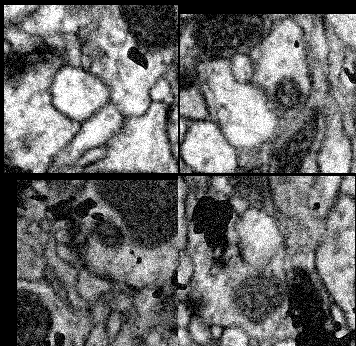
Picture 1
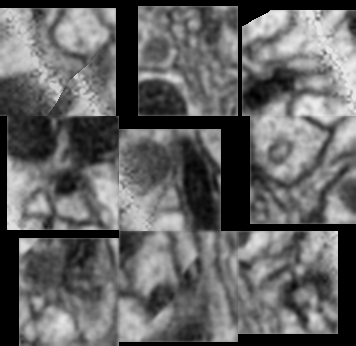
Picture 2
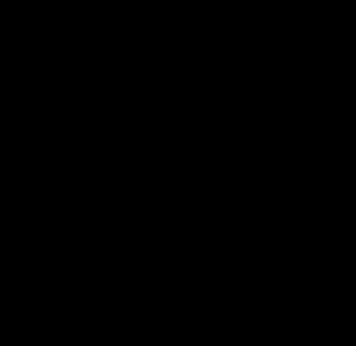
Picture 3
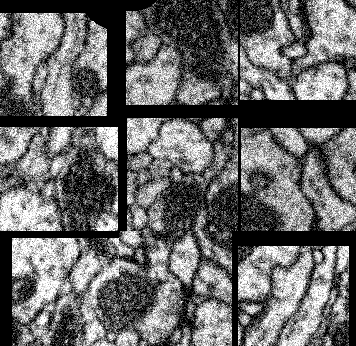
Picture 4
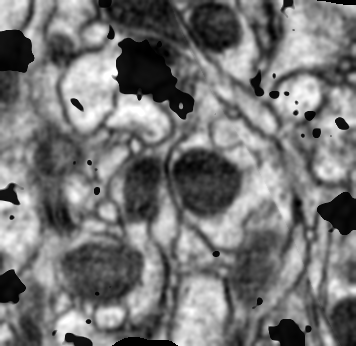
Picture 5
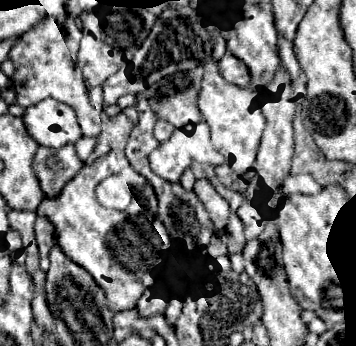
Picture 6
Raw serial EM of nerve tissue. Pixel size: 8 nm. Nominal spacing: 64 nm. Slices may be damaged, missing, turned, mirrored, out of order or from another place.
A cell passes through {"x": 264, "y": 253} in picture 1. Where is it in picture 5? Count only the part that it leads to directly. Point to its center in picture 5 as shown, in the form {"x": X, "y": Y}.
{"x": 76, "y": 188}

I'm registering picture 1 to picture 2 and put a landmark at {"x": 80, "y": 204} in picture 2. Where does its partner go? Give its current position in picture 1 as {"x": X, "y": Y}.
{"x": 199, "y": 102}

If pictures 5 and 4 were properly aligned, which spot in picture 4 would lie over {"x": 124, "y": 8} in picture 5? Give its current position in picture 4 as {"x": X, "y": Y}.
{"x": 173, "y": 23}

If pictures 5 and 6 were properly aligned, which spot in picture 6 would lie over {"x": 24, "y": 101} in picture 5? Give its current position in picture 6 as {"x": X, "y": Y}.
{"x": 299, "y": 136}

